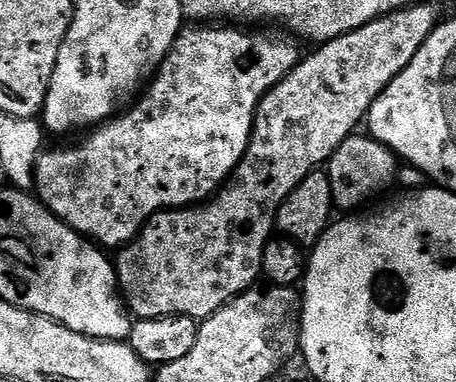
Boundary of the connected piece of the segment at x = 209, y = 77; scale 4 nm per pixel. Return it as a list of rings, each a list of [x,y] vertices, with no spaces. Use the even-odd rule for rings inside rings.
[[[198,23],[193,27],[183,28],[174,40],[174,46],[170,48],[168,55],[159,65],[158,72],[154,74],[149,82],[148,88],[129,108],[111,117],[110,120],[103,121],[93,131],[87,132],[85,134],[86,141],[80,142],[79,145],[70,145],[67,149],[47,148],[42,156],[38,158],[38,165],[34,168],[34,183],[39,202],[45,205],[50,212],[55,213],[64,224],[71,225],[83,237],[105,247],[107,250],[114,249],[113,251],[118,251],[121,250],[123,245],[130,244],[141,233],[142,228],[146,226],[146,222],[155,213],[160,213],[163,209],[184,209],[199,203],[205,203],[223,185],[227,184],[233,178],[235,169],[242,161],[242,156],[246,154],[246,148],[254,130],[254,117],[258,114],[258,104],[262,102],[268,90],[276,87],[276,83],[280,83],[296,68],[304,56],[304,50],[298,46],[300,44],[299,38],[289,31],[278,31],[282,33],[241,33],[238,30],[241,28],[238,27],[218,28],[222,27],[215,27],[210,23]]]

